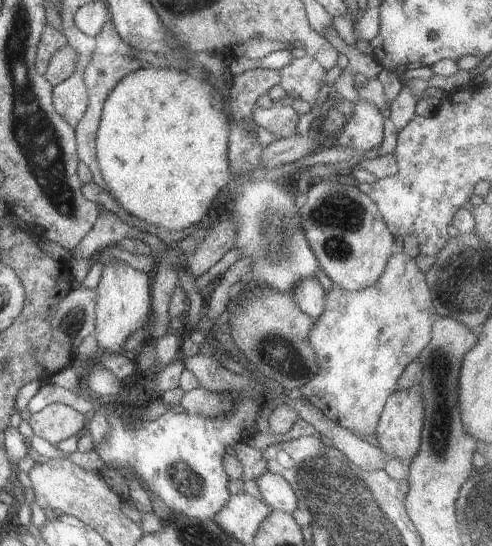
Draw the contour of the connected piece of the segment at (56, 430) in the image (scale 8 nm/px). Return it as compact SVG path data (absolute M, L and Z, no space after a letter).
M50 403L31 414L29 424L40 441L56 446L72 435L85 432L88 416L62 403Z

